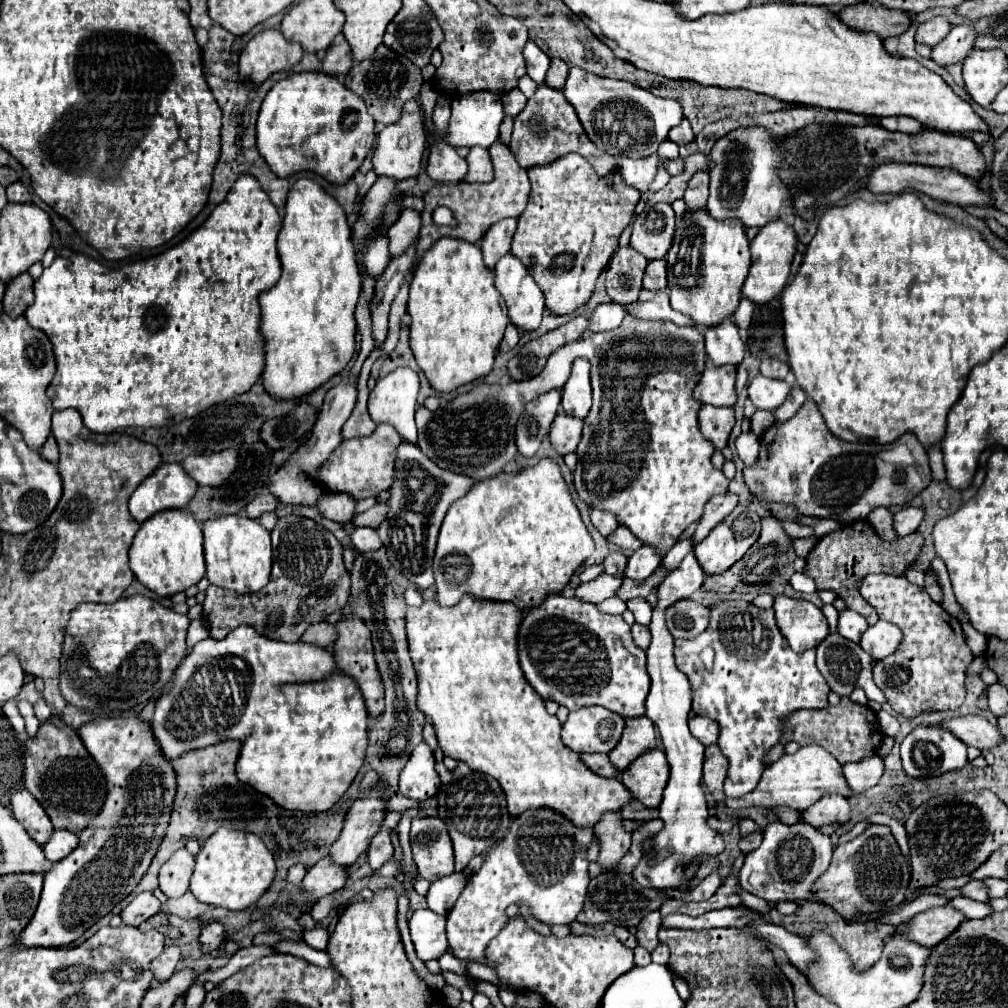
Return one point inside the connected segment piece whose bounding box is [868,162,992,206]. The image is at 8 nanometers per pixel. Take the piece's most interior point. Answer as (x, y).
(947, 185)

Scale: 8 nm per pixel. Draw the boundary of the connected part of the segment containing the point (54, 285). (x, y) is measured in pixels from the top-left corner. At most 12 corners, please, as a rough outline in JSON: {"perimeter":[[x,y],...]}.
{"perimeter":[[252,176],[128,270],[56,258],[48,396],[108,434],[260,378],[280,214]]}

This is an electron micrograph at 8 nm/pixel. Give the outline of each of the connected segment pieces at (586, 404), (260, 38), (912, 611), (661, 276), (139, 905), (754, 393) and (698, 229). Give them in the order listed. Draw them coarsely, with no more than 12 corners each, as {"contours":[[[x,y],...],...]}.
{"contours":[[[578,358],[562,390],[568,416],[586,418],[592,406],[590,362]],[[280,30],[256,34],[240,54],[240,82],[262,84],[302,60]],[[900,576],[860,594],[904,632],[872,668],[906,718],[958,710],[974,660],[960,622]],[[648,262],[642,288],[666,290],[666,262]],[[140,892],[120,912],[126,926],[140,926],[160,912],[152,892]],[[758,374],[748,384],[756,408],[776,410],[792,384]],[[740,220],[676,224],[674,310],[698,326],[734,316],[750,268]]]}

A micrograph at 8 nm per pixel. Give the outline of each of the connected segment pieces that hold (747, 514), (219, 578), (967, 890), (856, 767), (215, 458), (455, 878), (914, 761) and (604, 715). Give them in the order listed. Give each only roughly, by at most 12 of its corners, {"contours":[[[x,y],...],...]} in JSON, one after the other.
{"contours":[[[738,504],[696,548],[706,574],[726,572],[760,536]],[[246,516],[202,524],[206,578],[246,594],[270,580],[270,532]],[[972,880],[964,888],[964,896],[988,902],[988,888],[980,880]],[[878,754],[844,764],[852,790],[866,792],[884,774]],[[238,448],[188,456],[182,466],[200,486],[222,486]],[[468,874],[432,882],[426,896],[428,908],[440,916],[456,904]],[[918,726],[900,744],[910,778],[940,776],[968,762],[942,728]],[[586,706],[568,714],[562,744],[612,752],[624,718]]]}

